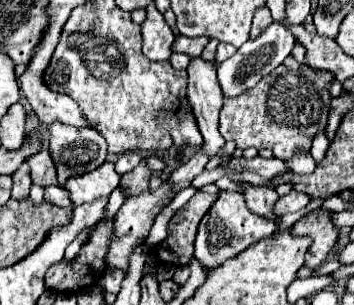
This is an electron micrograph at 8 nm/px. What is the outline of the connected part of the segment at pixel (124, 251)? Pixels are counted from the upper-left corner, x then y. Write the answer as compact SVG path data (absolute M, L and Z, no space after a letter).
M163 182L163 186L155 192L149 190L125 200L113 220L113 238L107 250L107 266L127 270L127 260L133 246L149 234L153 216L159 214L159 210L169 204L171 198L169 186Z

